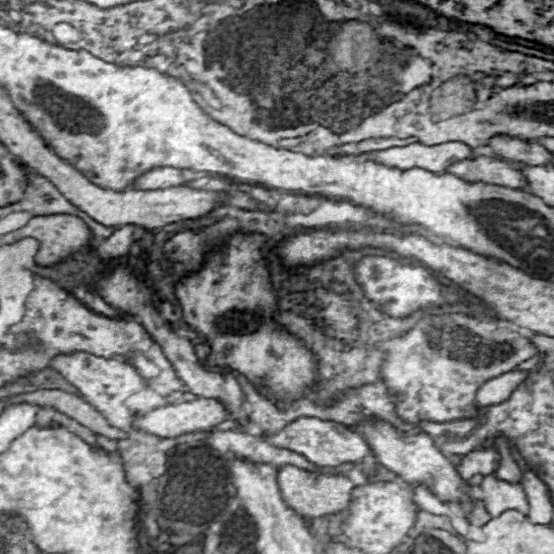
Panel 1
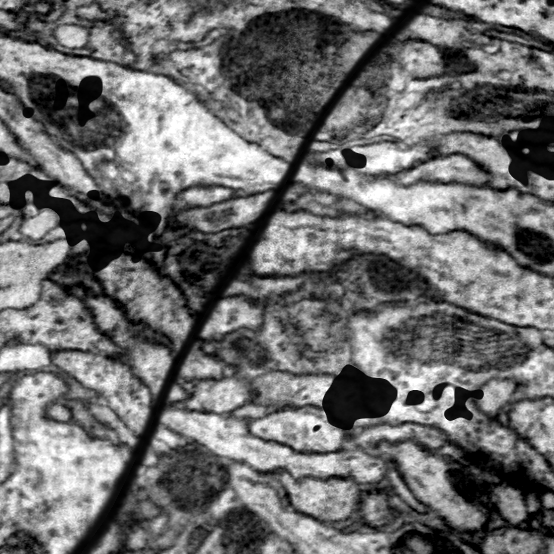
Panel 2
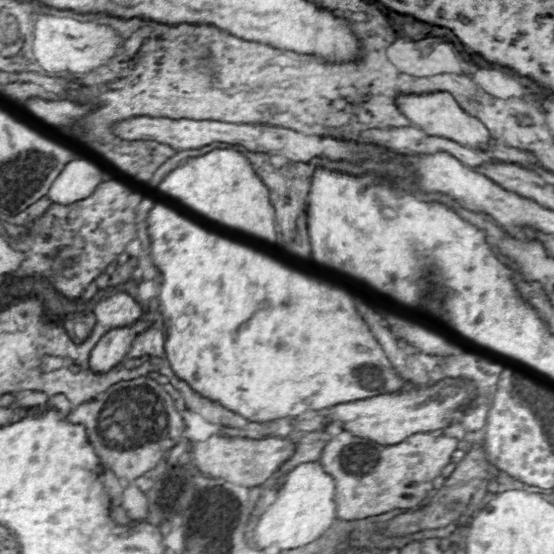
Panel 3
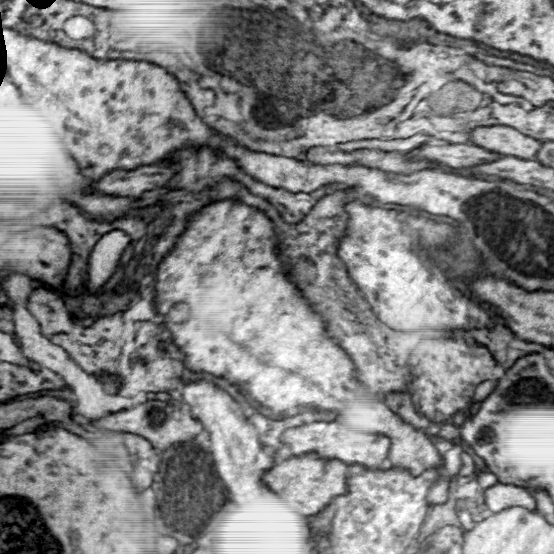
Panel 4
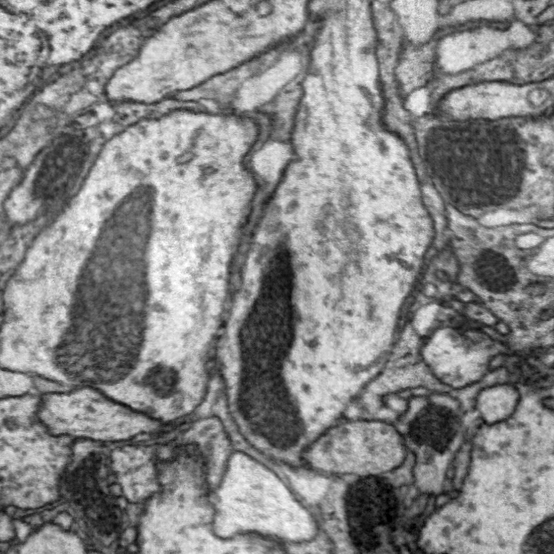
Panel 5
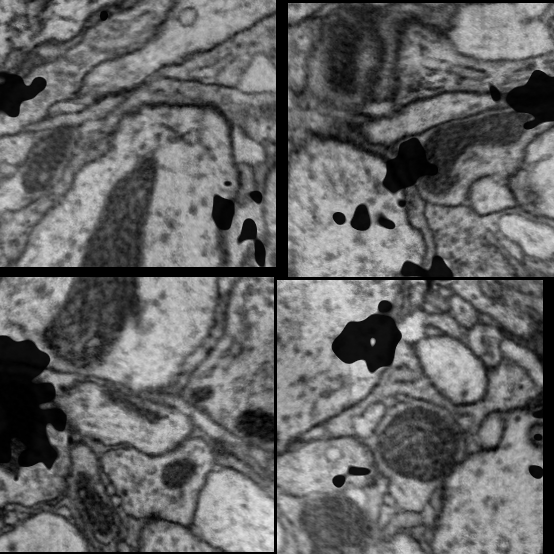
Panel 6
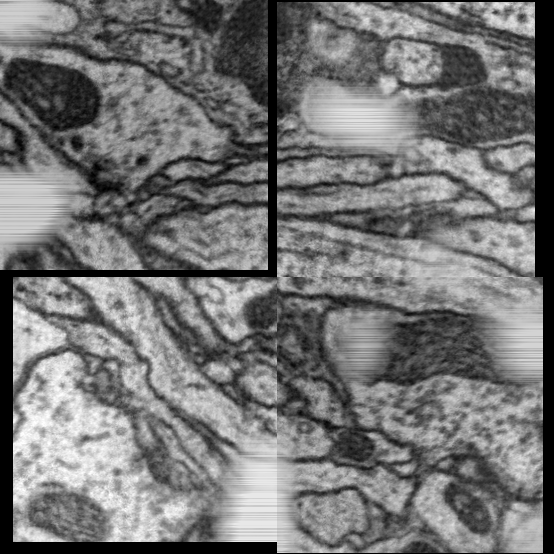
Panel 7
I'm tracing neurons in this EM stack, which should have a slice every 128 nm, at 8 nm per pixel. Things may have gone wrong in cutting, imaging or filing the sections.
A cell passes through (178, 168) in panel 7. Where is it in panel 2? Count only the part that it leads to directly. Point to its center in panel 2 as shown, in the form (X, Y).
(200, 196)

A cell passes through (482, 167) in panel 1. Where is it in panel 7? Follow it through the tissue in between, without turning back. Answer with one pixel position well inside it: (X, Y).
(413, 191)

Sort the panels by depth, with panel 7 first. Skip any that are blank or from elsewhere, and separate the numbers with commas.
7, 2, 1, 4, 3, 6, 5

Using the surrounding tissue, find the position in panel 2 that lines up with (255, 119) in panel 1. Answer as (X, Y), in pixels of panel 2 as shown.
(267, 127)

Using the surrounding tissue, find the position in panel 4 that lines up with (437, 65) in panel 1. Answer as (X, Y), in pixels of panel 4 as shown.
(439, 78)

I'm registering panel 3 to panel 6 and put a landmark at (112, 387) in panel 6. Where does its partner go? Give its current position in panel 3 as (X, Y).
(449, 368)

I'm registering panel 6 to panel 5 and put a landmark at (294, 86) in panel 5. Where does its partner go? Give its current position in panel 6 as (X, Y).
(298, 70)

